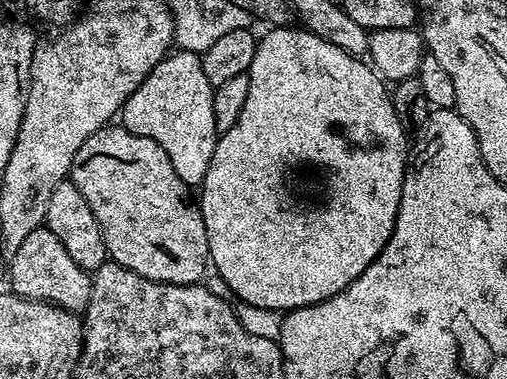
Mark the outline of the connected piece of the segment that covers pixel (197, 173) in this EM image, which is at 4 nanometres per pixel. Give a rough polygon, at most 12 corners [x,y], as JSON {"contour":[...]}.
{"contour":[[171,51],[121,127],[201,185],[220,135],[199,53]]}

